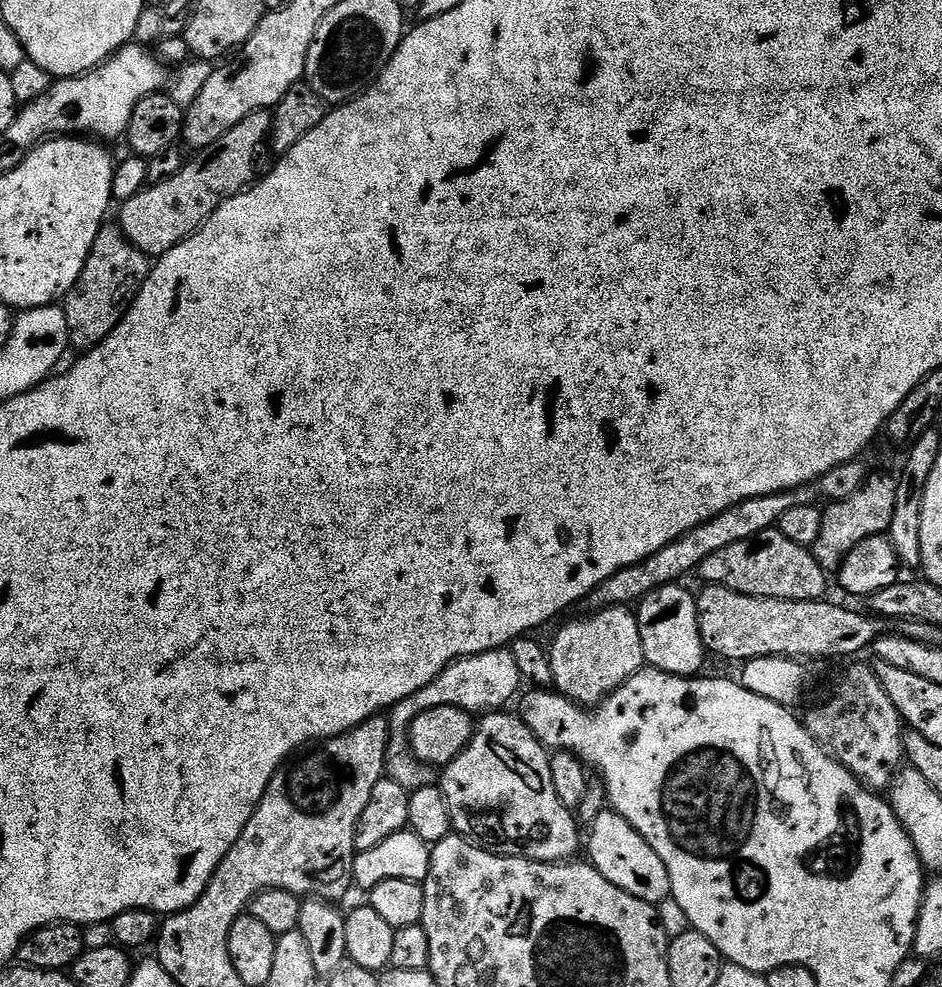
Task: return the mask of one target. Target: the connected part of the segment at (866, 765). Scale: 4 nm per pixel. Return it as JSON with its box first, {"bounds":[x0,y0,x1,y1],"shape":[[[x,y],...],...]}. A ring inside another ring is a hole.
{"bounds":[802,662,906,794],"shape":[[[860,662],[849,663],[852,664],[849,668],[842,669],[829,682],[820,701],[802,716],[802,723],[829,756],[854,773],[865,788],[880,794],[891,785],[905,763],[906,728],[898,710],[894,710],[894,702],[882,690],[875,667],[871,663],[856,663]]]}

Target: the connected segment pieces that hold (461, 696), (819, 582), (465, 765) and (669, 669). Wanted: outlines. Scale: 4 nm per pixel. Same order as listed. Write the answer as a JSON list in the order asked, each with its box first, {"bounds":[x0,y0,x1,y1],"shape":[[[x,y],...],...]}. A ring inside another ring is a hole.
[{"bounds":[387,648,522,790],"shape":[[[495,648],[489,652],[474,654],[473,656],[461,656],[460,659],[455,660],[448,665],[447,670],[441,676],[434,678],[434,682],[430,682],[410,698],[398,702],[391,708],[387,775],[391,780],[409,790],[427,788],[433,783],[433,769],[427,764],[421,764],[416,755],[412,753],[412,749],[408,747],[408,725],[419,712],[436,708],[440,704],[508,706],[512,700],[512,695],[514,695],[514,700],[517,693],[521,691],[520,684],[522,685],[522,677],[518,670],[518,662],[514,662],[508,648]]]},{"bounds":[698,527,828,600],"shape":[[[775,527],[766,529],[762,534],[754,534],[754,538],[734,542],[734,546],[718,550],[718,554],[710,554],[710,558],[700,563],[698,576],[704,579],[705,585],[726,586],[730,590],[751,596],[818,600],[828,588],[828,576],[824,572],[827,572],[825,565],[814,558],[811,548],[790,542],[790,538],[786,538],[779,527]]]},{"bounds":[438,710,582,864],"shape":[[[492,710],[489,716],[479,717],[478,727],[470,742],[450,763],[443,765],[444,777],[438,787],[446,798],[452,827],[465,840],[478,844],[499,856],[525,856],[528,860],[541,860],[547,864],[568,862],[576,851],[581,851],[582,834],[573,809],[560,801],[550,778],[550,752],[539,738],[520,719],[508,710]]]},{"bounds":[635,583,706,677],"shape":[[[683,583],[667,584],[646,594],[635,609],[638,630],[642,634],[644,663],[666,674],[695,677],[704,664],[706,649],[698,630],[696,596]]]}]

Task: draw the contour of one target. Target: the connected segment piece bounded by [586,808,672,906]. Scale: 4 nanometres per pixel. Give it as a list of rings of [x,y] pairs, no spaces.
[[[611,808],[604,809],[589,825],[588,832],[590,836],[588,838],[587,835],[586,838],[586,852],[588,848],[589,861],[608,882],[613,882],[614,886],[626,890],[636,898],[642,898],[647,904],[658,906],[671,897],[672,883],[666,864],[624,816]]]

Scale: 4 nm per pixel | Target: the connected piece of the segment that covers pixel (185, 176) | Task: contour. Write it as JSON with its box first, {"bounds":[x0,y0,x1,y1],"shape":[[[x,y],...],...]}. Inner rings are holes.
{"bounds":[118,112,272,258],"shape":[[[255,112],[234,130],[226,130],[218,142],[209,148],[199,149],[196,156],[185,163],[184,169],[174,178],[161,184],[145,187],[143,192],[119,205],[118,226],[124,231],[124,239],[129,240],[139,252],[149,258],[165,256],[174,246],[178,246],[187,236],[192,236],[230,198],[234,198],[246,188],[251,188],[258,179],[256,171],[264,148],[269,147],[272,135],[272,112]]]}

